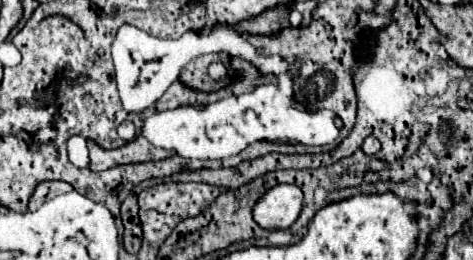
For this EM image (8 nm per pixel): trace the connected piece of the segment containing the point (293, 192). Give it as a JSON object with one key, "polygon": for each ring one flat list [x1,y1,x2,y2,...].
{"polygon":[[277,184,267,190,253,206,253,218,261,228,285,230,289,228,303,204,303,192,295,184]]}

